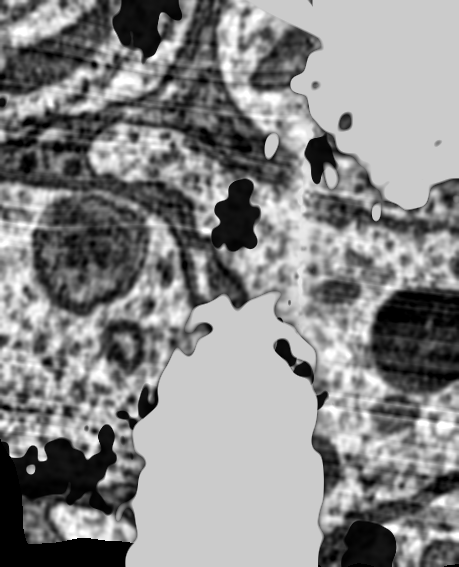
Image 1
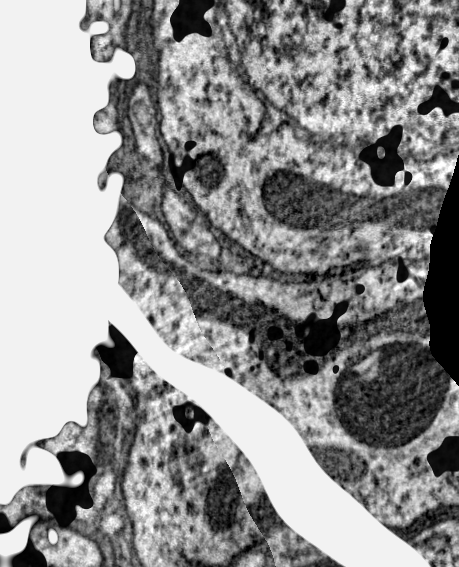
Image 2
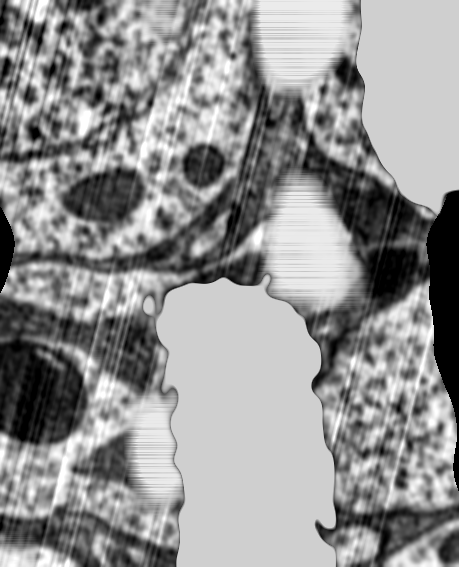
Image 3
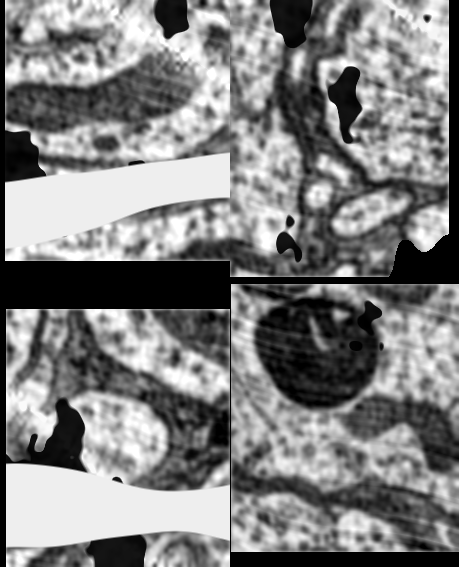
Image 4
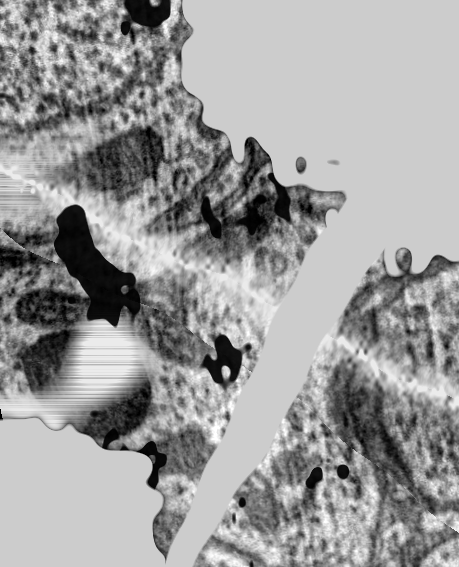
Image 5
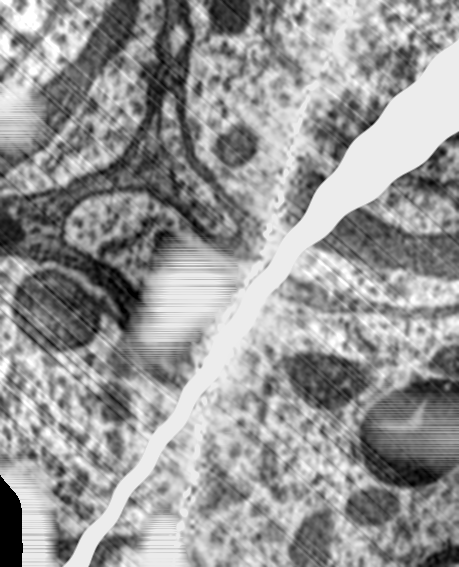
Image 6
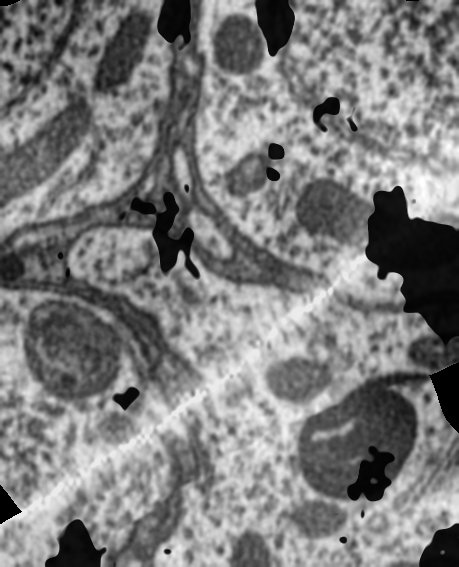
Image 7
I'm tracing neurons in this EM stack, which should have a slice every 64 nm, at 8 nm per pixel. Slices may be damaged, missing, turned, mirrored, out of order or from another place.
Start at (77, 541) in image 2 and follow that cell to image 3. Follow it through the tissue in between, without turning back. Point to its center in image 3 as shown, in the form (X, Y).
(356, 545)

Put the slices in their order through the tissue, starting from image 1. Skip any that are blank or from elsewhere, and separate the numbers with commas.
1, 7, 6, 4, 2, 5, 3

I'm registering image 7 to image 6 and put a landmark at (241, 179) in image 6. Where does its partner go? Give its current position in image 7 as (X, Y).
(246, 210)

